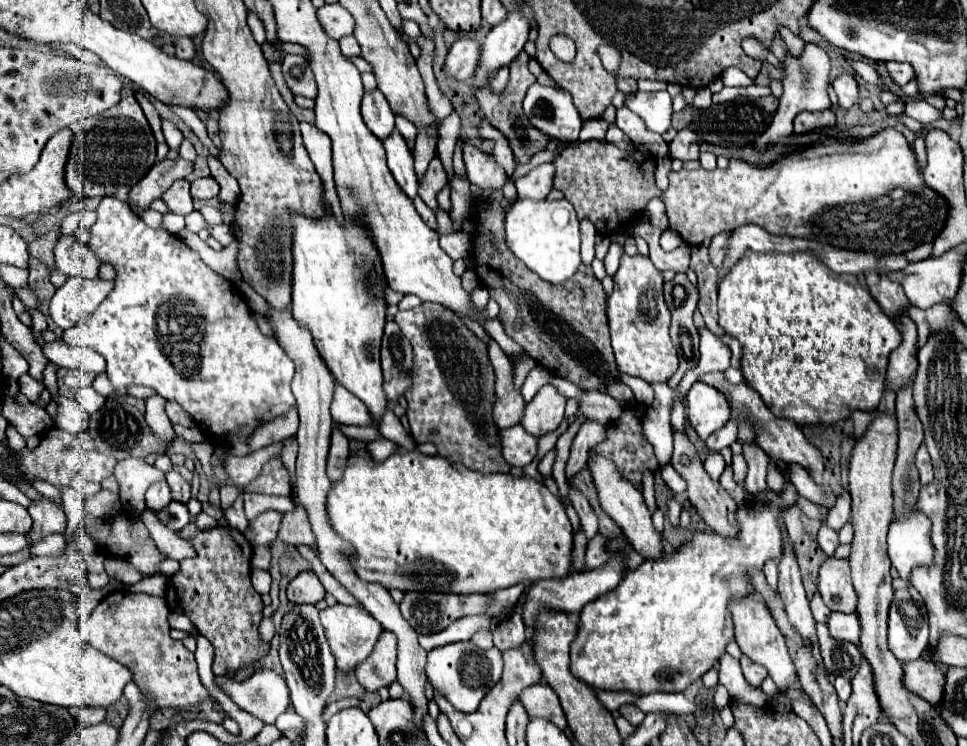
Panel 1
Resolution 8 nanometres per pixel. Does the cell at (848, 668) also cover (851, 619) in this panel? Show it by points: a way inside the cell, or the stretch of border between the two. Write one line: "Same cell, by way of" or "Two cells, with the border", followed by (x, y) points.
Two cells, with the border (826, 623), (829, 634), (832, 636), (832, 639), (840, 640), (842, 643), (853, 643), (858, 645)

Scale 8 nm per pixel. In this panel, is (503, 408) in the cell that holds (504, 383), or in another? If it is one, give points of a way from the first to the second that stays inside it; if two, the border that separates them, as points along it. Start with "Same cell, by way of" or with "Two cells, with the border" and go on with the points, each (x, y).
Same cell, by way of (504, 396)

